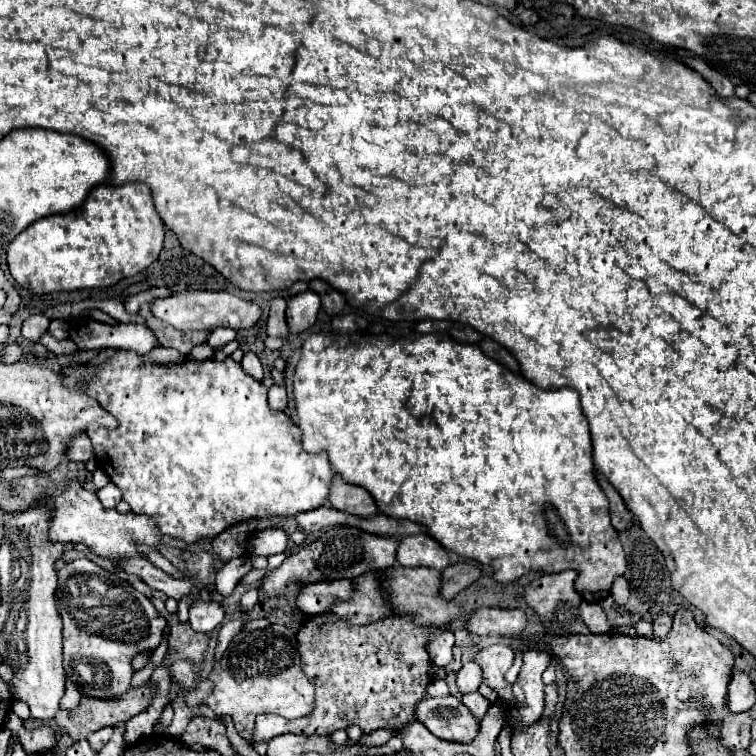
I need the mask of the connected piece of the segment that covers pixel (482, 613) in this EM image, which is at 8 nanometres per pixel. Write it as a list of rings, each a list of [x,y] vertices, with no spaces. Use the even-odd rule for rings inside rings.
[[[478,608],[468,616],[466,630],[478,636],[514,638],[526,630],[526,612],[520,608]]]

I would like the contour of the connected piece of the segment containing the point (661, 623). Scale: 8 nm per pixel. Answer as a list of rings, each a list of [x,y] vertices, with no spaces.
[[[662,616],[662,618],[656,618],[654,622],[652,622],[652,628],[654,628],[654,634],[656,636],[660,636],[660,638],[664,638],[668,632],[670,632],[670,628],[672,628],[672,616]]]

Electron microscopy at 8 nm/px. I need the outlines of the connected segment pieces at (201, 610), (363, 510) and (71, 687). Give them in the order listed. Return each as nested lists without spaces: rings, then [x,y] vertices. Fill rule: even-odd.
[[[198,600],[194,606],[190,606],[190,626],[194,632],[212,632],[218,628],[224,620],[224,608],[218,602],[202,602]]]
[[[334,474],[328,500],[336,510],[342,510],[350,516],[368,518],[368,516],[378,514],[378,506],[374,498],[370,496],[370,492],[366,492],[366,488],[344,482],[340,474]]]
[[[70,678],[66,679],[66,690],[60,700],[60,707],[66,710],[73,710],[78,706],[82,693],[80,688],[74,684]]]

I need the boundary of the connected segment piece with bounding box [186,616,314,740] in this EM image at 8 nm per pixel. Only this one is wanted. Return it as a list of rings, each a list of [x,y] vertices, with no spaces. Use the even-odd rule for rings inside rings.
[[[286,616],[284,622],[270,624],[264,630],[238,632],[210,676],[190,690],[186,704],[208,704],[214,714],[228,714],[244,740],[252,736],[254,718],[258,714],[278,714],[288,720],[310,714],[314,710],[314,686],[310,686],[310,680],[306,680],[302,672],[298,640],[294,636],[284,636],[284,630],[298,628],[300,622]]]

